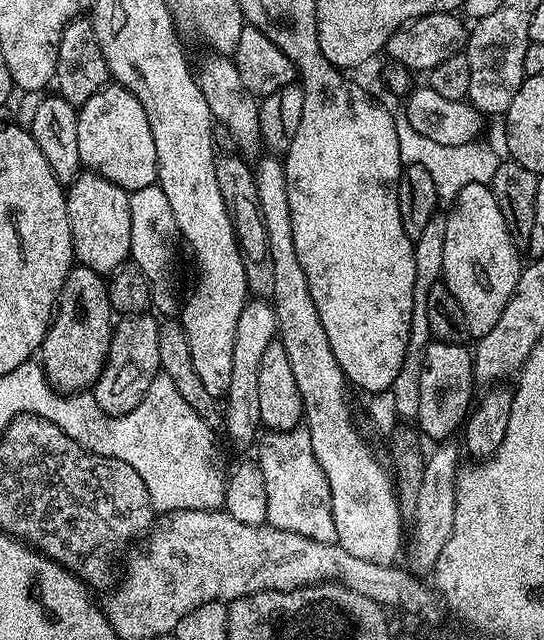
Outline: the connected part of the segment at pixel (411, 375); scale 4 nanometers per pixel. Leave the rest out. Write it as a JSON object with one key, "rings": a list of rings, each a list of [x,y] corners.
{"rings":[[[434,213],[431,221],[413,245],[415,261],[415,293],[413,294],[413,316],[411,317],[411,333],[409,334],[409,352],[405,355],[403,365],[395,377],[391,390],[395,393],[395,413],[398,420],[416,420],[421,408],[421,372],[423,370],[423,352],[431,342],[427,325],[427,293],[431,293],[431,285],[442,282],[443,276],[443,241],[447,238],[447,221],[445,215]]]}

